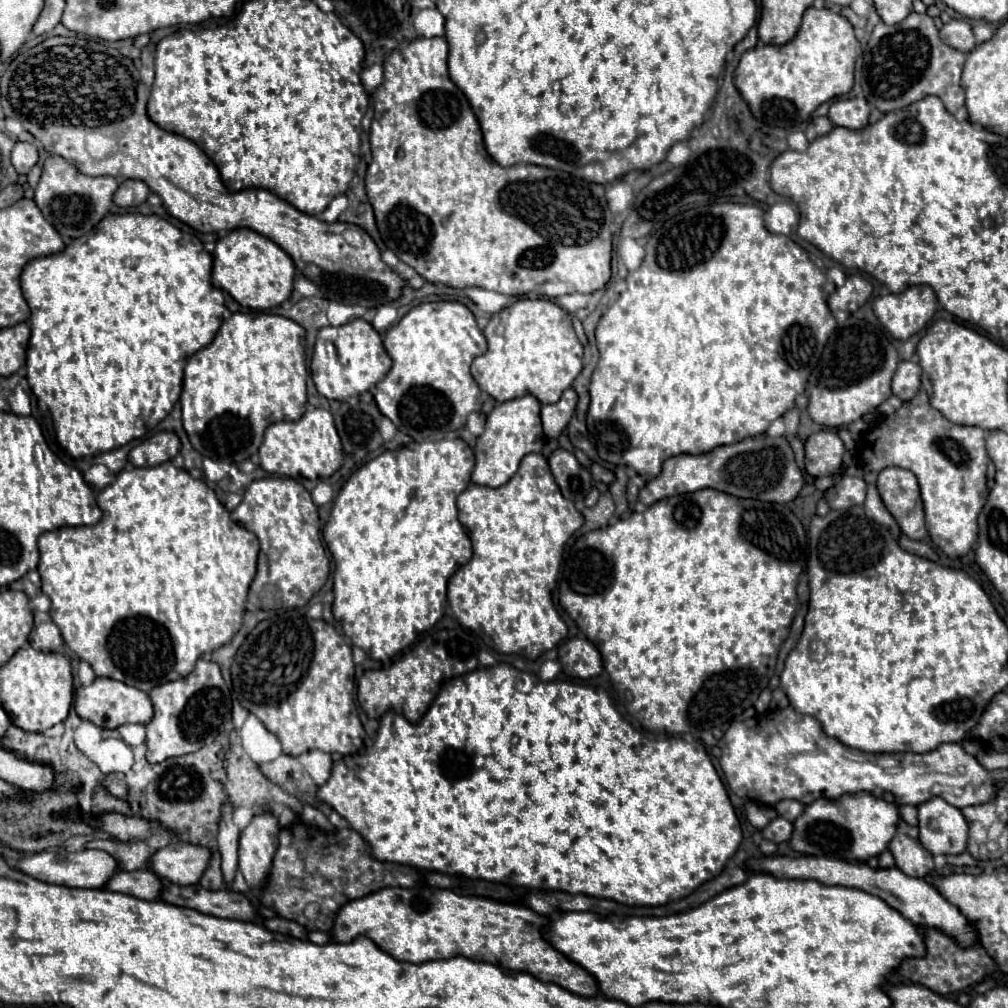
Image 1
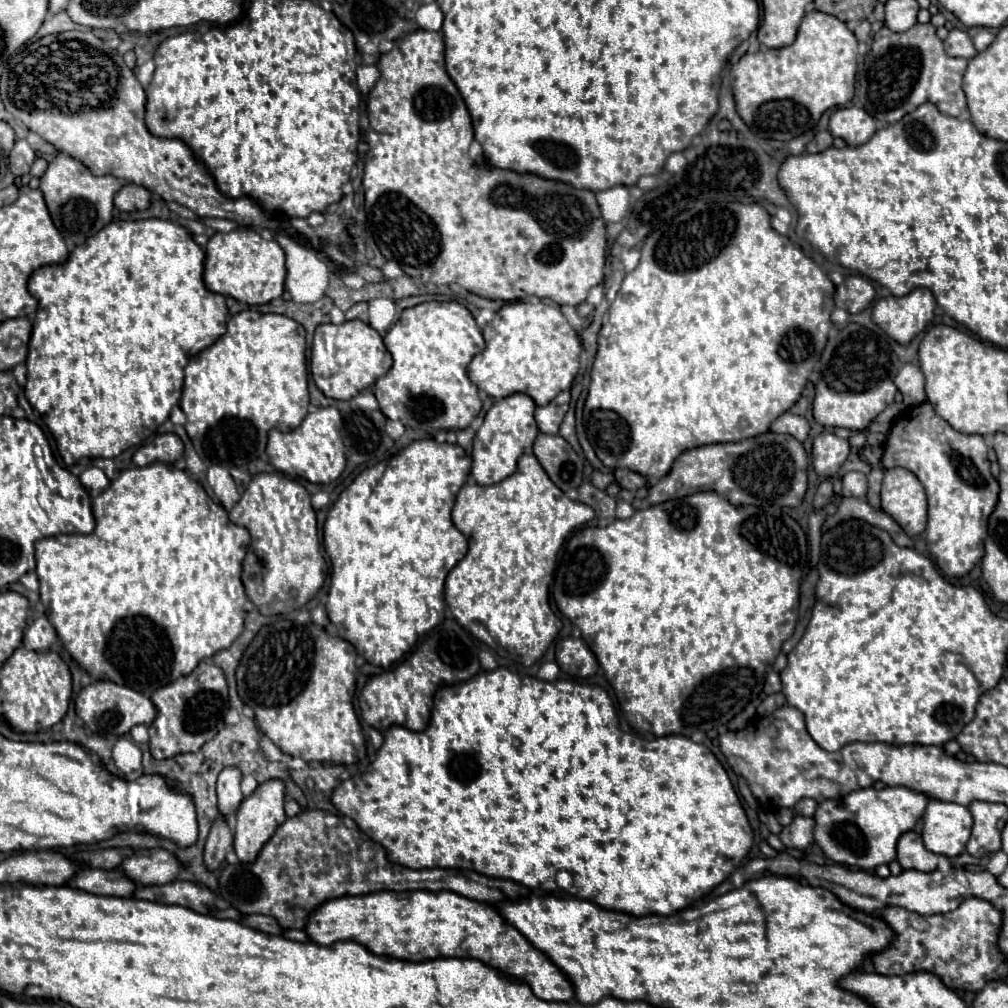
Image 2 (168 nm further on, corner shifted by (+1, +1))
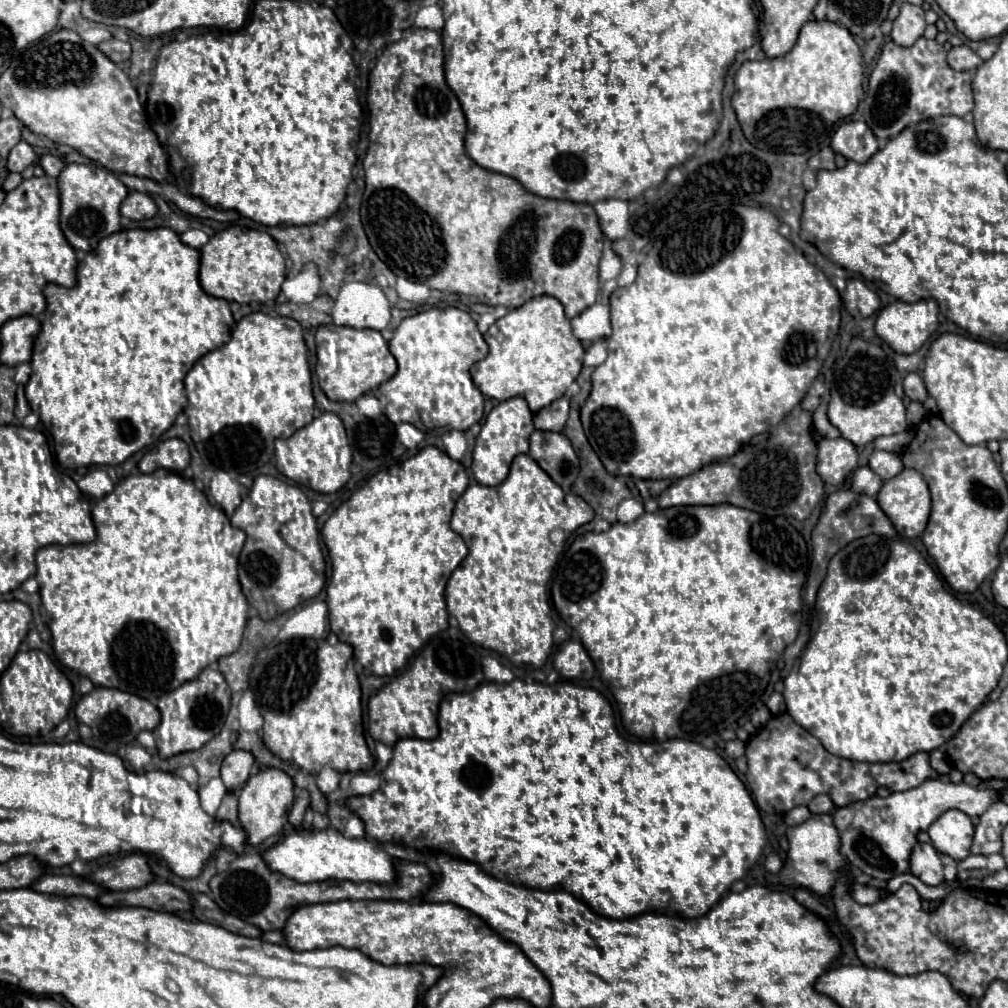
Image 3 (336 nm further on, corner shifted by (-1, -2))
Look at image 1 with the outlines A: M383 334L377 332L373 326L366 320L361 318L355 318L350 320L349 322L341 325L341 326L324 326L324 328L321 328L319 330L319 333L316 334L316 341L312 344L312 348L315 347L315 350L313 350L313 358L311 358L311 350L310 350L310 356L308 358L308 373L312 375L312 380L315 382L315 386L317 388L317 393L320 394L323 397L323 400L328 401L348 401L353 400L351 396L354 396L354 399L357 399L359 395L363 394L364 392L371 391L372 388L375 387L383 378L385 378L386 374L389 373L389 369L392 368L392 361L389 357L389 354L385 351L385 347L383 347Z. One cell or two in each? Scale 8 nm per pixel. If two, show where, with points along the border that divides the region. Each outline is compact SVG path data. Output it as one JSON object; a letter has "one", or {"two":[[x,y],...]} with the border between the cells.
{"A":"one"}

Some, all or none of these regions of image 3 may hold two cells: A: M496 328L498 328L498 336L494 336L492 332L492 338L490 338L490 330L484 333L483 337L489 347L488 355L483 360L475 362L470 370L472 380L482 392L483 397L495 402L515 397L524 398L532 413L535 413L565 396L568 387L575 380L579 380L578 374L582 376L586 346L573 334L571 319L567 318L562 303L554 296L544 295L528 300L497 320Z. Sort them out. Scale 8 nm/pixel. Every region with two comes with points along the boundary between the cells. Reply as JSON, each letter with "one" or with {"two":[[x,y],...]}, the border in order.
{"A":"one"}

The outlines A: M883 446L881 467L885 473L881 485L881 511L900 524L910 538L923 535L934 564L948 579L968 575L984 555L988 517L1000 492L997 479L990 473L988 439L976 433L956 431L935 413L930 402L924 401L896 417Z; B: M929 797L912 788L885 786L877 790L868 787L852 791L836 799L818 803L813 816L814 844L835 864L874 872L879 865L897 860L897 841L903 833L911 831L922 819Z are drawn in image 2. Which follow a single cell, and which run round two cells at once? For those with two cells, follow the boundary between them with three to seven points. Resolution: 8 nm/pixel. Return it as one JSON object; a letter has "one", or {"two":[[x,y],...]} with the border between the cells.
{"A":{"two":[[885,470],[894,466],[907,468],[923,487],[926,495],[926,524],[923,535]]},"B":"one"}

